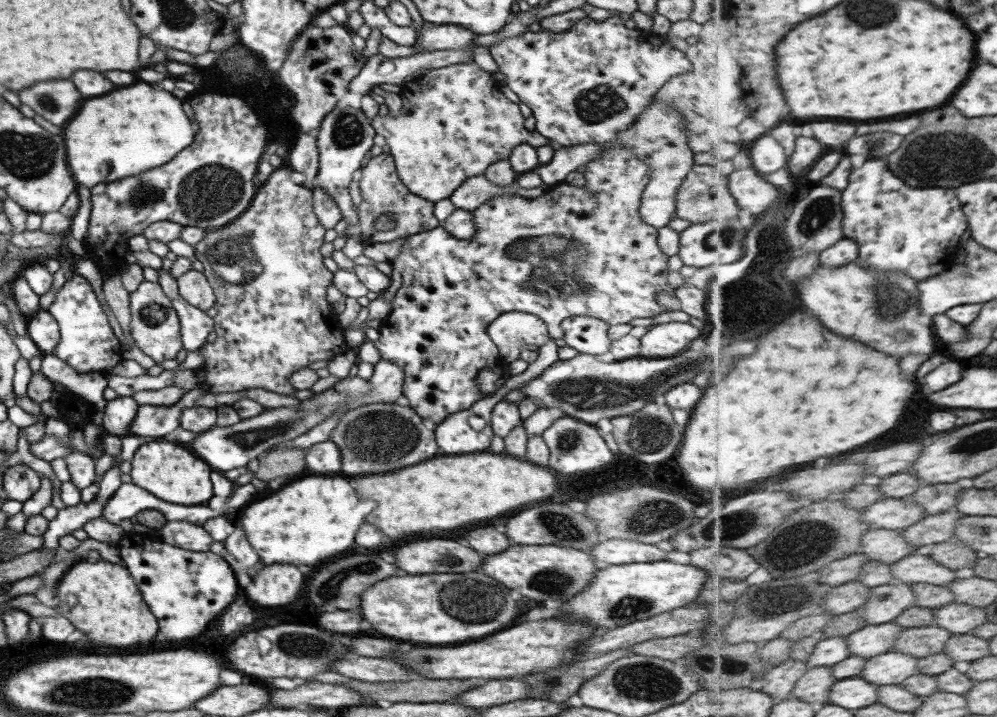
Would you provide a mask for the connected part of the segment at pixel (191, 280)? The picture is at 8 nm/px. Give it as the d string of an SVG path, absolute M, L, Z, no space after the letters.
M191 269L176 279L179 293L184 300L200 310L208 310L216 305L212 285L203 272Z

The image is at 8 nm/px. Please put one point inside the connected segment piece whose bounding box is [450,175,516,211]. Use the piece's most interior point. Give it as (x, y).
(477, 190)

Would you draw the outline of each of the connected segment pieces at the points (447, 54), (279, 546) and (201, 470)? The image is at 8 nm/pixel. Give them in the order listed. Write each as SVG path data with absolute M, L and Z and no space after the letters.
M472 44L464 51L436 50L405 58L382 57L380 54L372 56L358 76L350 82L349 92L366 96L381 84L398 85L403 88L406 77L420 69L432 70L452 64L470 63L475 48Z
M308 476L308 478L302 478L302 480L282 488L280 492L276 492L270 498L253 499L247 504L246 512L241 516L242 520L237 520L235 524L242 530L246 530L246 538L260 558L259 566L262 565L262 562L264 562L264 566L282 562L282 564L294 564L294 566L304 564L312 567L330 560L332 556L346 552L354 544L354 536L356 536L358 528L362 526L364 518L374 510L374 506L376 506L374 500L358 498L358 494L350 486L350 482L344 478Z
M164 438L143 440L131 464L132 483L163 501L184 506L202 505L213 496L213 482L210 482L213 468L185 444Z

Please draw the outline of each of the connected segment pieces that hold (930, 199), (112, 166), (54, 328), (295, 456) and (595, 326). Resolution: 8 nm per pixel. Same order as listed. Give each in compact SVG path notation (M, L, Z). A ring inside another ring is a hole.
M888 158L868 160L866 166L853 169L851 184L843 192L845 206L846 237L856 239L861 246L858 264L872 270L902 270L918 280L925 281L942 274L958 264L959 256L965 250L960 247L962 236L971 230L969 215L965 213L964 203L958 198L956 190L950 188L914 188L900 178L888 164Z
M134 84L114 90L112 94L86 100L78 116L63 127L62 134L68 148L67 163L73 178L78 186L90 190L99 183L115 182L162 166L194 142L194 130L186 112L182 110L182 102L170 92L154 90L150 84Z
M38 310L34 316L27 320L27 336L43 352L52 353L58 346L61 337L58 322L48 311Z
M279 448L268 451L258 458L256 478L272 480L278 476L294 476L308 472L303 448Z
M569 316L562 320L560 326L566 344L579 353L598 356L610 350L610 326L604 320L593 316Z

